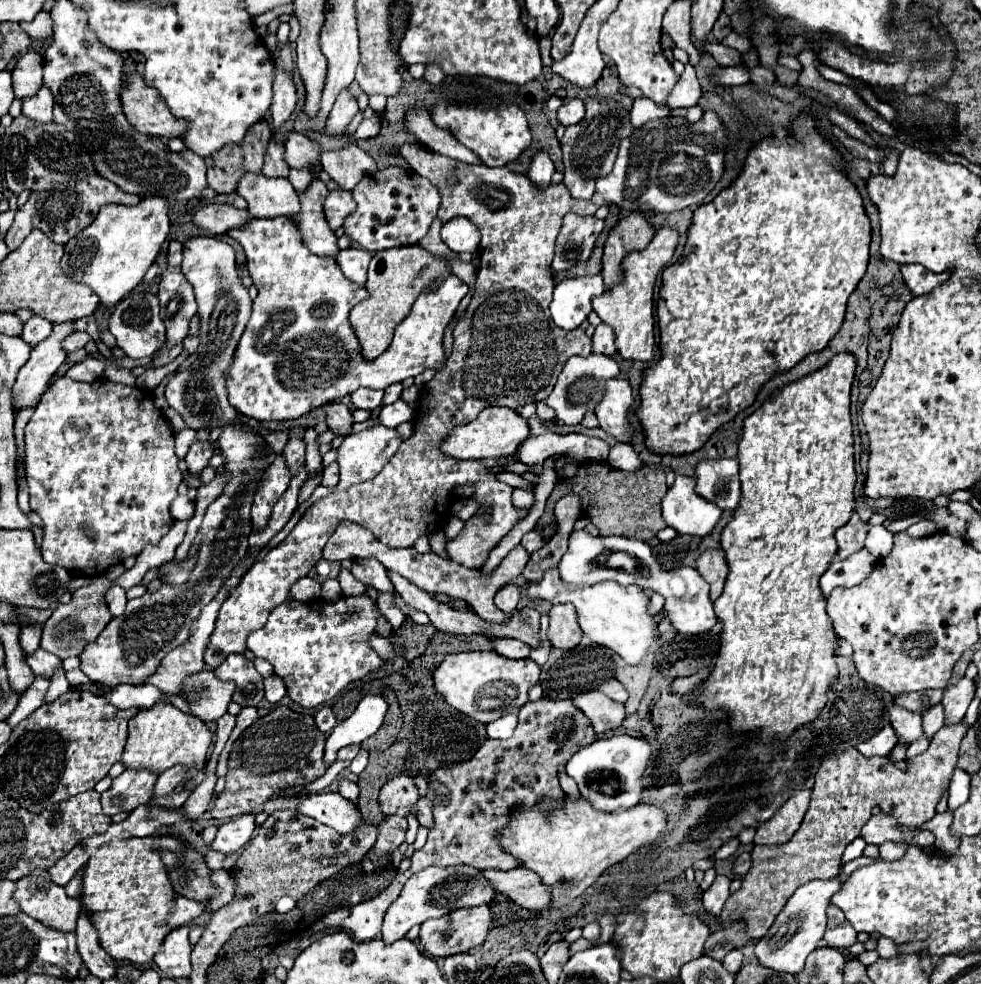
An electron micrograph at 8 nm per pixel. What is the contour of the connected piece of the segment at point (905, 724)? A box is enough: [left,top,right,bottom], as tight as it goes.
[888,704,924,742]

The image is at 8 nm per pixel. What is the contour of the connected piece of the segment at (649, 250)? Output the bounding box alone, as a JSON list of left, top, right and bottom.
[594,228,678,360]

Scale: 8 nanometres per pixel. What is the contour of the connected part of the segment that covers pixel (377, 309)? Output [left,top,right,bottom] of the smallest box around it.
[350,244,452,360]

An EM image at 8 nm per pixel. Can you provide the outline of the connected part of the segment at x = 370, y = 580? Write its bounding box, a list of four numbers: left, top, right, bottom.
[350,558,394,592]

